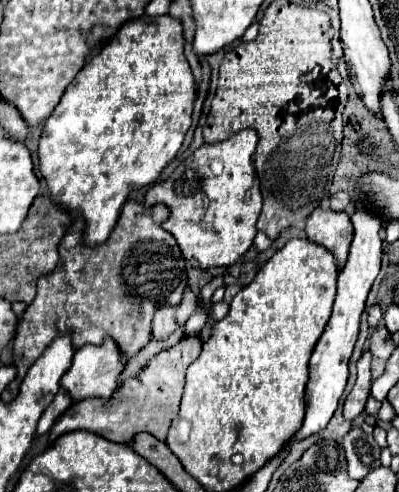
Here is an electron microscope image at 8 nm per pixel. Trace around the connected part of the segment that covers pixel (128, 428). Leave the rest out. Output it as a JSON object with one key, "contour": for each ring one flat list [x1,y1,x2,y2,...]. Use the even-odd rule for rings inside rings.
{"contour":[[191,336,185,342,179,342,167,350,161,350,147,368,133,380,127,380,123,388,111,400,81,400,67,408,67,412,53,424,49,432,49,444,73,430,87,430,97,436,103,436,111,442,129,444,133,434,149,432,159,440,167,438,169,426,179,412,181,394,185,388,185,372,189,364,199,356,201,342]]}

